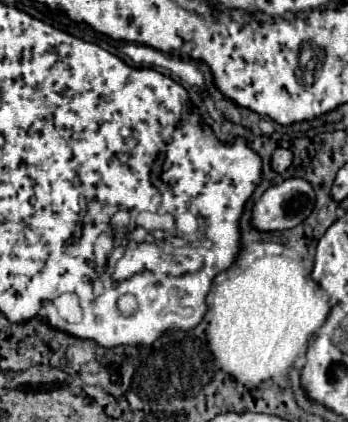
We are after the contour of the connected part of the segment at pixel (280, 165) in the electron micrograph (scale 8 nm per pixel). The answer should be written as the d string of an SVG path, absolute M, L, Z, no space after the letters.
M277 148L273 152L273 160L271 160L271 166L275 172L285 172L289 166L291 166L291 160L293 160L293 152L287 150L287 148Z

